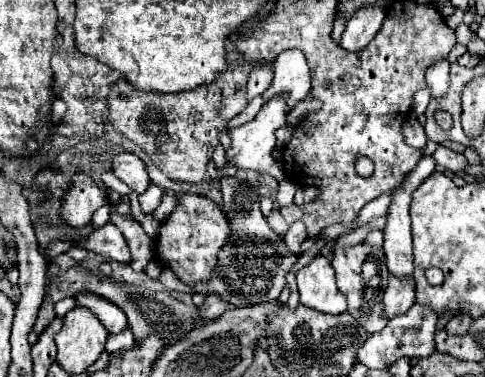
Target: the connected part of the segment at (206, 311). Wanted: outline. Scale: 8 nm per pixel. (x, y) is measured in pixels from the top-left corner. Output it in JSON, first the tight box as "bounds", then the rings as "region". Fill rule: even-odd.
{"bounds":[198,293,228,319],"region":[[[210,293],[208,299],[198,307],[200,317],[204,317],[204,319],[216,319],[216,317],[220,317],[226,309],[228,309],[228,303],[226,303],[218,293]]]}

